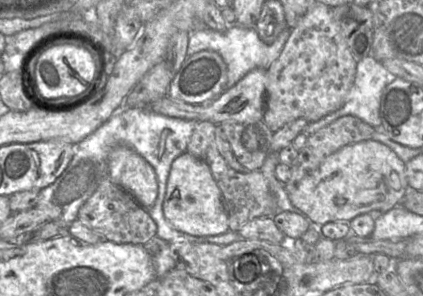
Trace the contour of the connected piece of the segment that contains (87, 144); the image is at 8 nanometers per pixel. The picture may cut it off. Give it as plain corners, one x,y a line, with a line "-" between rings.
147,106
123,107
93,133
75,144
75,153
63,173
38,194
36,208
47,215
47,221
56,221
67,229
78,218
81,206
96,191
101,181
108,176
108,157
118,145
126,145
144,157
155,169
158,181
158,195
155,204
147,209
157,224
156,235
167,242
188,241
192,244
214,243
228,245
242,237
238,231
212,236
194,236
177,230
165,217
163,203
167,181
173,161
187,151
188,143
196,124
200,121
169,117
156,113

